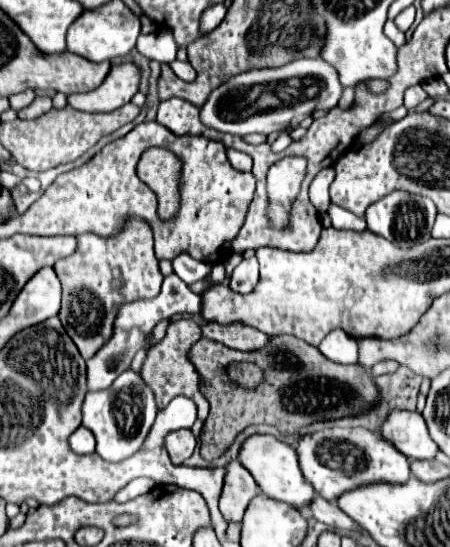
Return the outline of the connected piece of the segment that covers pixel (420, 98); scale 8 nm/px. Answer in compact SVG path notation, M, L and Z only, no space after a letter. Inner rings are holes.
M418 84L418 86L412 86L412 88L408 88L406 94L404 94L404 106L406 106L408 110L412 110L412 108L416 108L420 102L424 102L426 98L428 98L428 94L422 90L420 84Z

